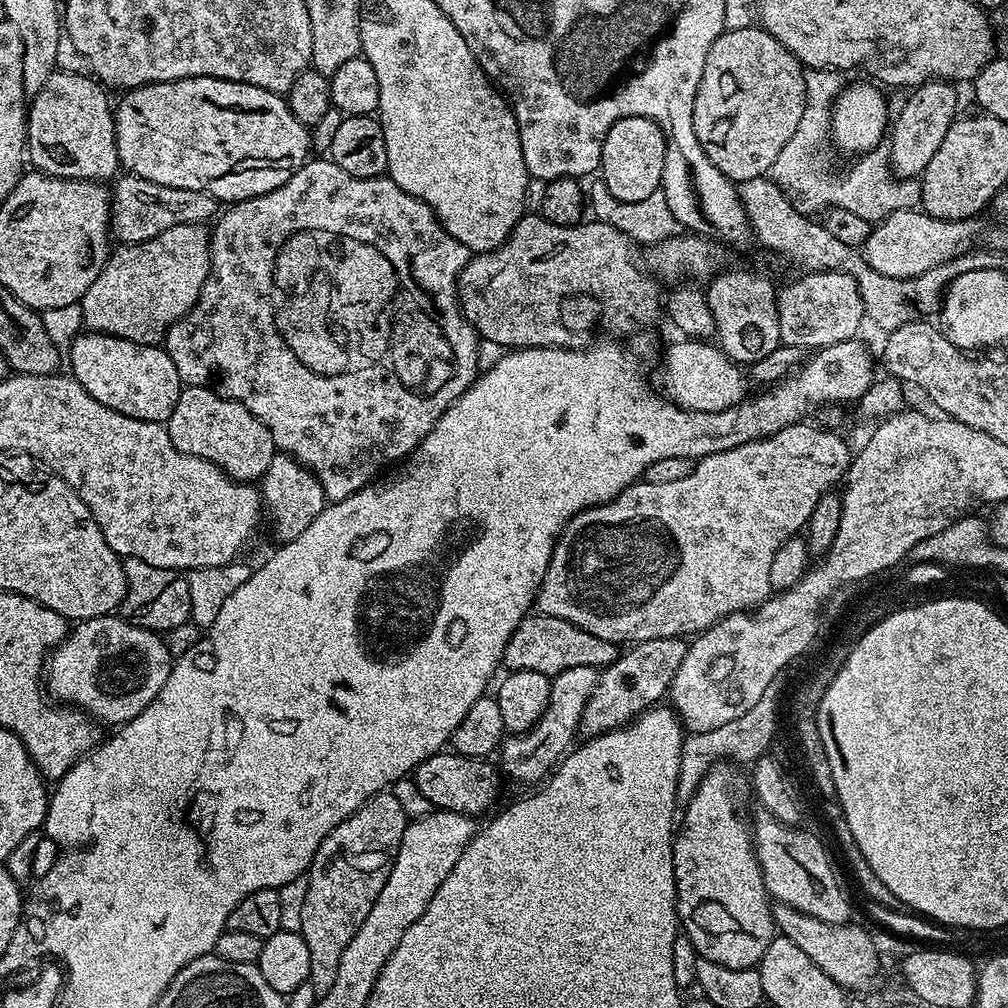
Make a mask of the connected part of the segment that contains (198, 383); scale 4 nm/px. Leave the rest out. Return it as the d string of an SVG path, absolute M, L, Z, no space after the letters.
M330 158L309 159L307 164L303 164L296 171L294 178L290 178L290 182L278 186L278 190L270 190L266 194L255 196L249 200L235 201L231 206L225 208L228 209L225 212L223 209L215 221L215 224L217 223L216 229L213 227L210 232L212 261L210 262L210 270L208 271L206 282L202 286L199 298L196 299L196 305L178 323L171 324L168 327L168 332L162 341L162 347L168 353L168 357L174 362L174 370L178 370L181 385L194 388L211 388L212 391L217 392L222 398L233 400L242 406L246 406L246 410L250 410L250 414L254 414L254 418L258 418L258 422L262 422L262 426L266 426L266 430L270 430L277 449L283 455L293 456L298 463L309 468L318 478L318 482L324 488L325 501L335 502L342 498L350 498L350 494L362 490L367 484L371 484L373 480L377 479L387 469L384 468L387 464L393 463L392 465L395 465L397 462L411 456L412 452L426 438L426 434L430 434L434 422L438 422L438 418L442 418L442 414L446 414L448 407L476 380L478 375L476 363L478 362L480 340L478 339L476 327L471 324L464 316L463 310L460 309L460 298L458 295L458 281L462 270L468 265L470 259L469 250L466 245L458 242L450 233L445 232L444 227L438 222L436 213L433 212L430 206L426 206L426 202L406 194L406 190L402 190L402 186L398 186L398 182L394 182L391 176L385 174L374 178L358 178L354 174L346 174L346 170L342 170L342 166L338 166Z

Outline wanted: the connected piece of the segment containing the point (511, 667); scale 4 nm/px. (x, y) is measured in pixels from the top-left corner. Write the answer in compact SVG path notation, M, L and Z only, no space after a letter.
M529 614L510 634L502 664L508 672L534 670L551 678L562 670L571 670L573 666L590 666L603 670L616 661L617 655L617 645L609 640L594 638L594 634L586 634L586 630L574 626L574 622L553 616Z

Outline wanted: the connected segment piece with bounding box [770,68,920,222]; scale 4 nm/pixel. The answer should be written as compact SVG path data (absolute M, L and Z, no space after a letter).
M819 68L807 69L806 106L798 130L782 146L778 158L774 158L770 177L788 196L789 202L800 212L816 214L819 208L841 208L866 218L869 222L879 222L894 210L916 208L920 203L920 186L915 179L897 178L890 171L888 154L883 147L877 146L870 152L855 157L856 160L839 176L832 172L832 105L840 94L841 85L832 84L833 73Z

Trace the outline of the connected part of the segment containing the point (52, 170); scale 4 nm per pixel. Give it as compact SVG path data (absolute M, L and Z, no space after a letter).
M57 70L50 74L42 90L31 97L26 108L26 156L31 167L45 176L61 176L64 180L108 182L121 171L116 145L116 122L113 101L108 101L105 85L91 75Z

